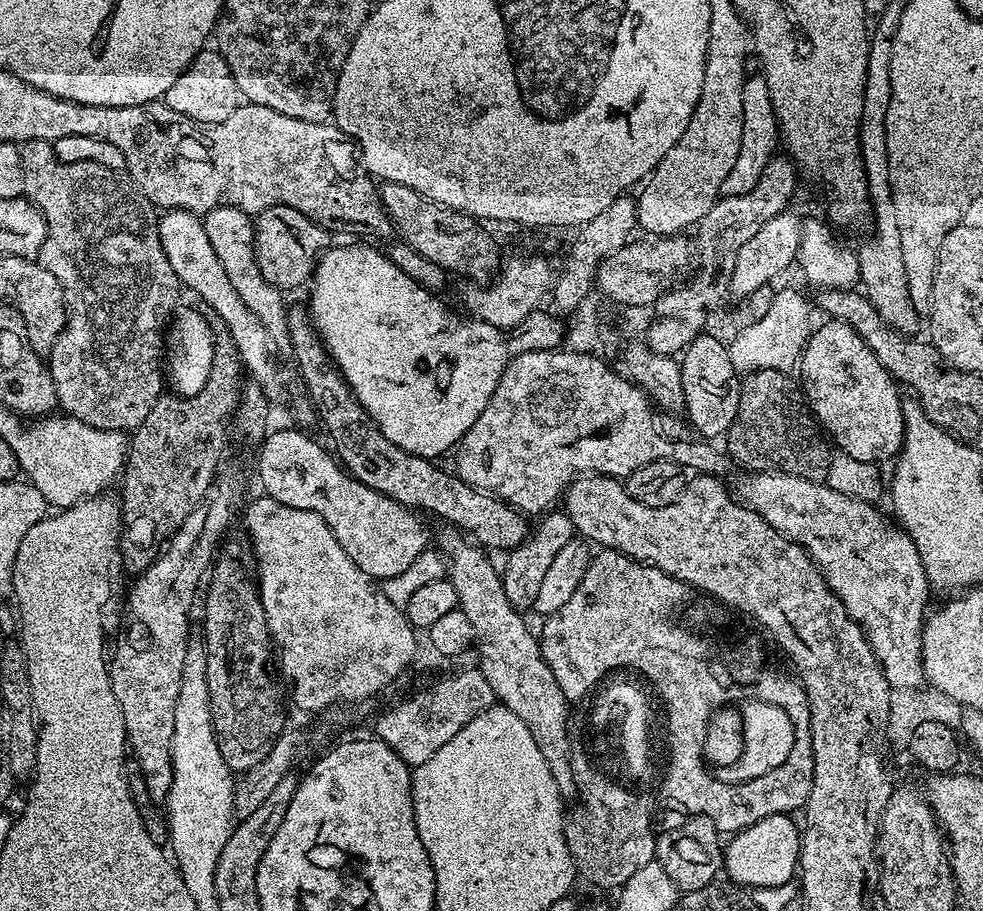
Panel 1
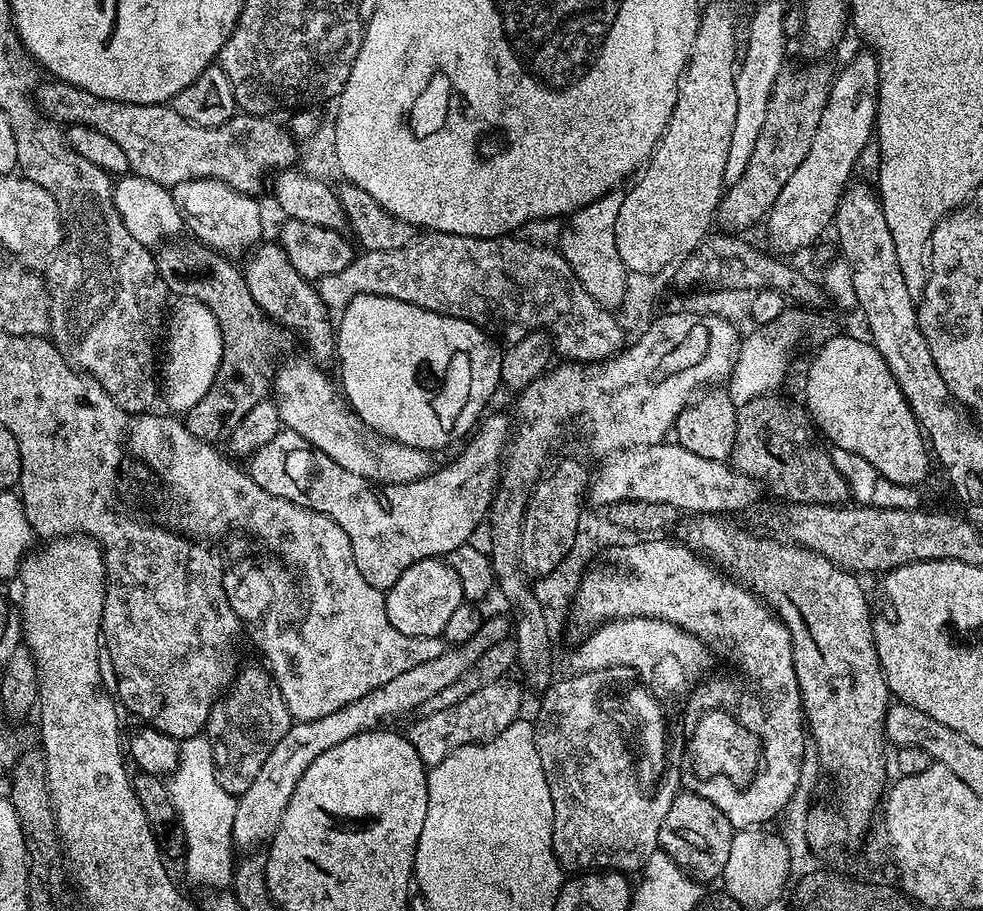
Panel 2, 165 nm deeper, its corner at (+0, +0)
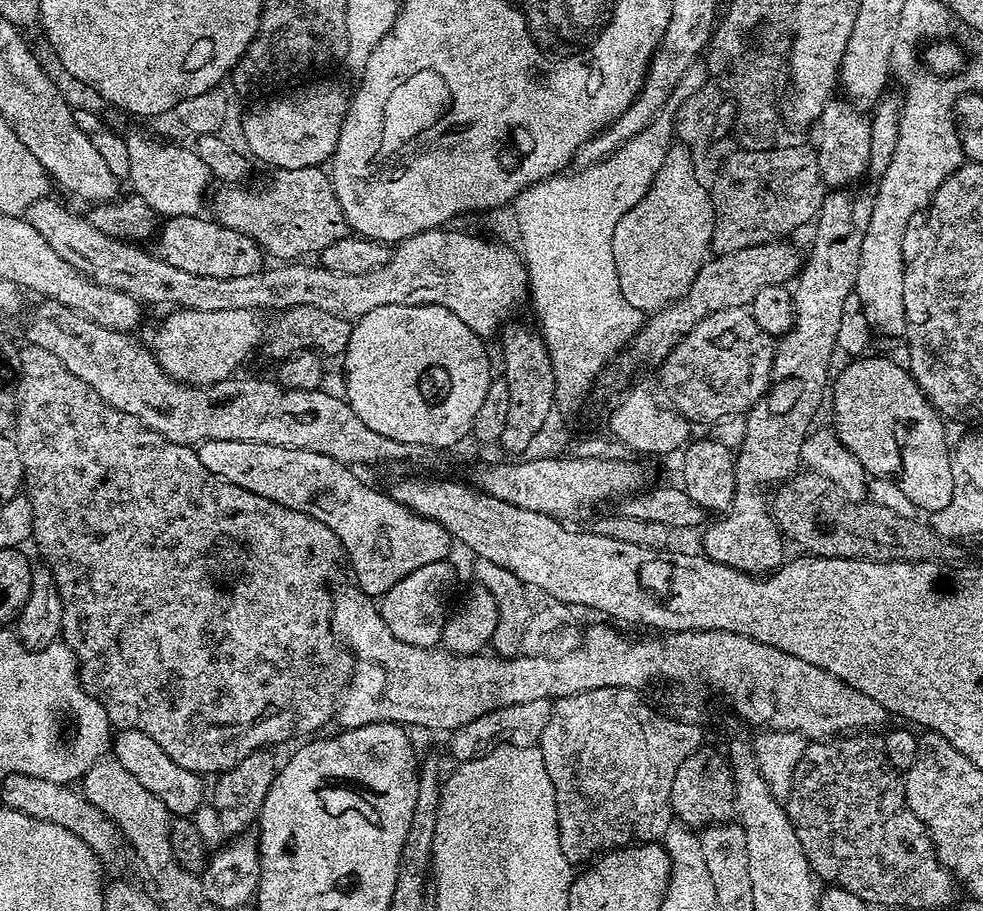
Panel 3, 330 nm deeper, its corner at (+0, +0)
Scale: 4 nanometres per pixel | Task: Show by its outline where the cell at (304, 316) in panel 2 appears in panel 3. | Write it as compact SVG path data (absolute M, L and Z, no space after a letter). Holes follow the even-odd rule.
M204 214L167 217L159 229L159 240L158 255L161 260L170 262L170 266L178 270L202 274L205 278L242 278L261 271L266 264L265 253L261 252L254 238L217 224L215 219Z

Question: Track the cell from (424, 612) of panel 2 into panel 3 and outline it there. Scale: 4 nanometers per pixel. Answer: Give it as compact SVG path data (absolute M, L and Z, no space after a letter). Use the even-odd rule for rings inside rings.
M448 560L430 562L427 566L418 566L411 574L406 574L402 582L394 582L386 594L379 597L378 607L390 634L398 642L407 642L410 646L435 648L443 641L444 624L450 615L448 599L456 588L456 568Z

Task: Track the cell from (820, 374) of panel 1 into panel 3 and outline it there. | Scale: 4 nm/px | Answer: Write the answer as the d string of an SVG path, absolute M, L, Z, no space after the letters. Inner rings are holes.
M865 354L853 359L840 373L835 373L830 388L835 434L842 446L846 446L846 450L850 450L850 454L854 454L858 462L862 462L869 477L888 481L895 491L897 488L914 507L921 508L924 514L940 511L949 505L958 487L954 456L950 444L948 448L948 436L944 433L945 421L924 396L923 390L916 385L916 379L903 363L895 364L884 356L872 355Z

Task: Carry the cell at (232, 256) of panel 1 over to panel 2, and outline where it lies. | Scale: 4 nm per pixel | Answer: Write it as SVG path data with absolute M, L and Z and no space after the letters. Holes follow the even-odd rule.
M217 180L182 182L171 189L171 194L184 216L187 231L207 248L221 254L247 253L261 243L264 216L260 213L260 204L255 195L239 192Z

